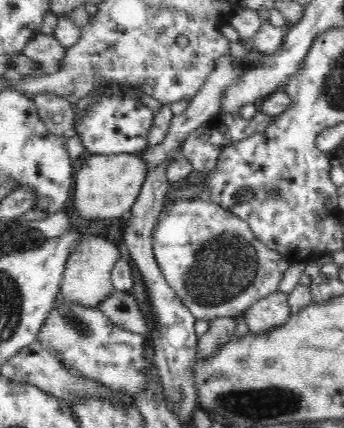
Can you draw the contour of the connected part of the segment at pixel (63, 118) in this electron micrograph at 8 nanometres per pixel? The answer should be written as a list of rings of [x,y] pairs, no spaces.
[[[37,93],[33,97],[40,119],[50,135],[60,137],[75,123],[75,106],[54,93]]]

